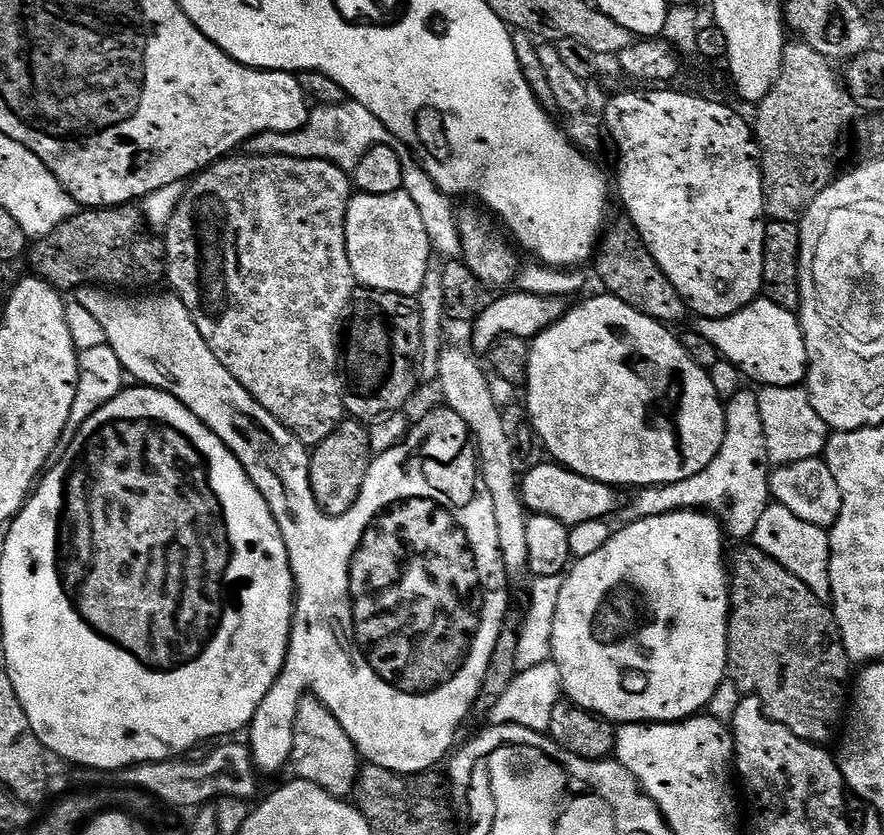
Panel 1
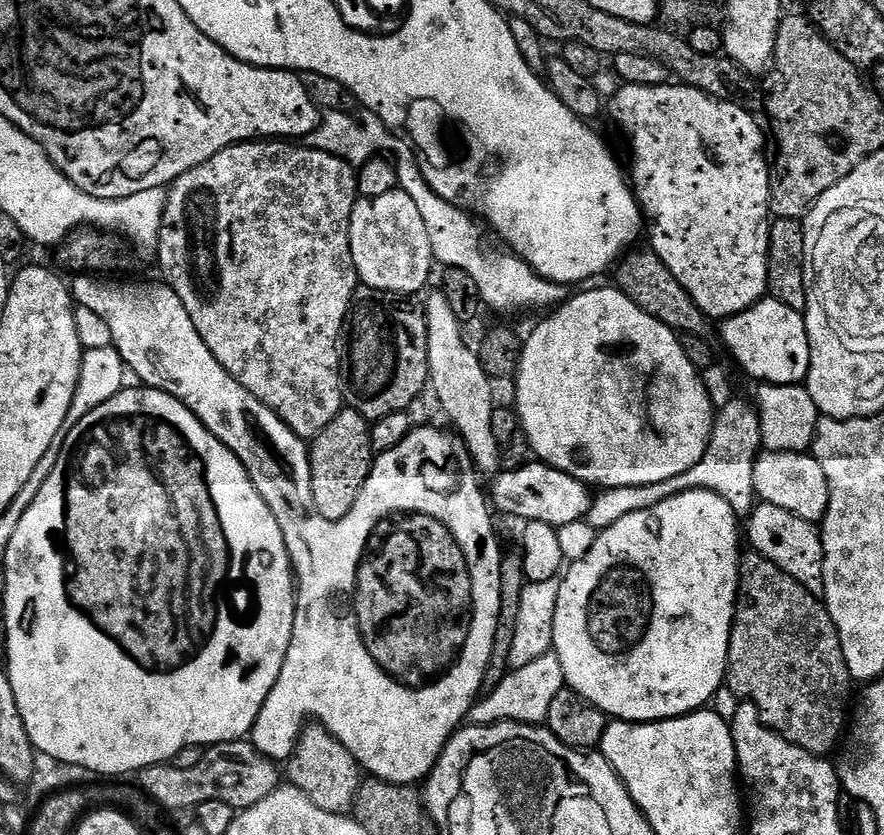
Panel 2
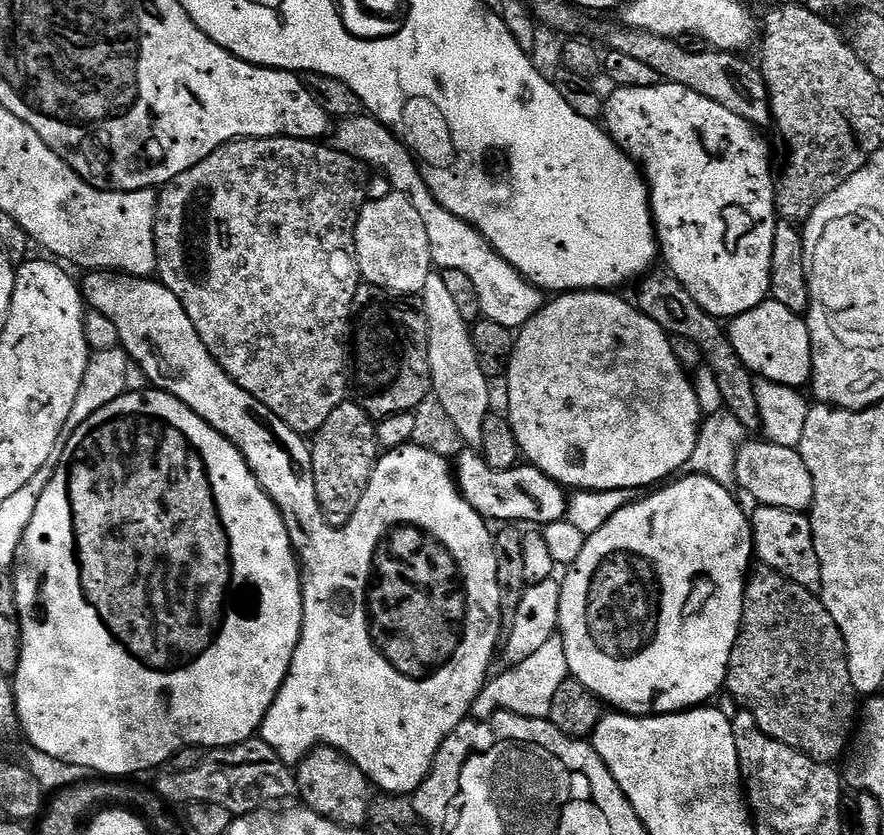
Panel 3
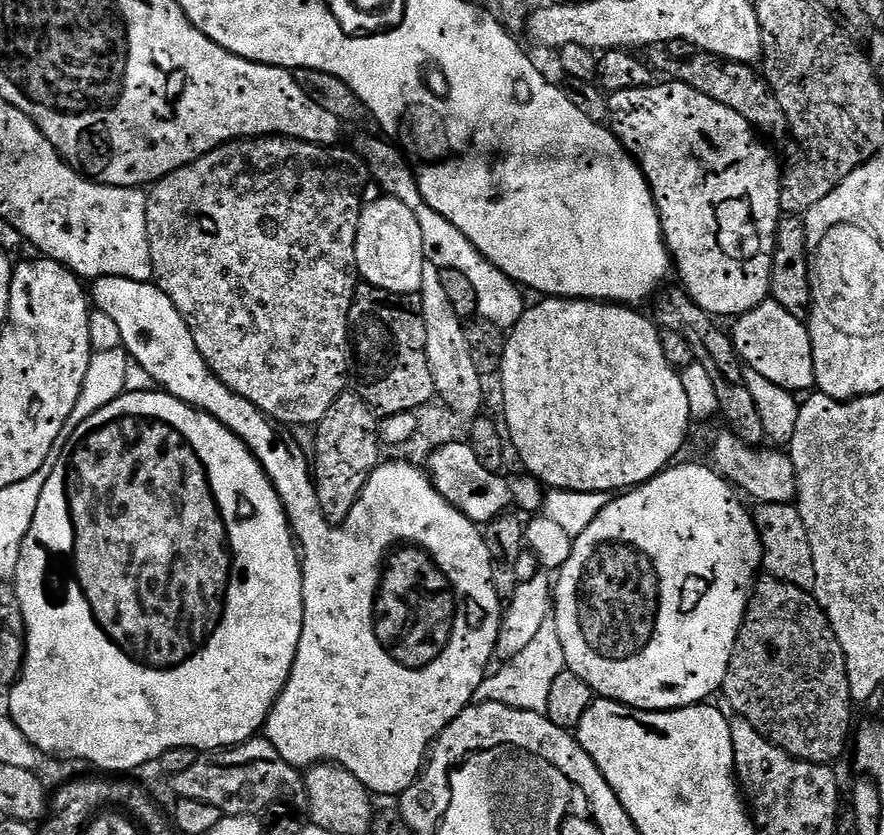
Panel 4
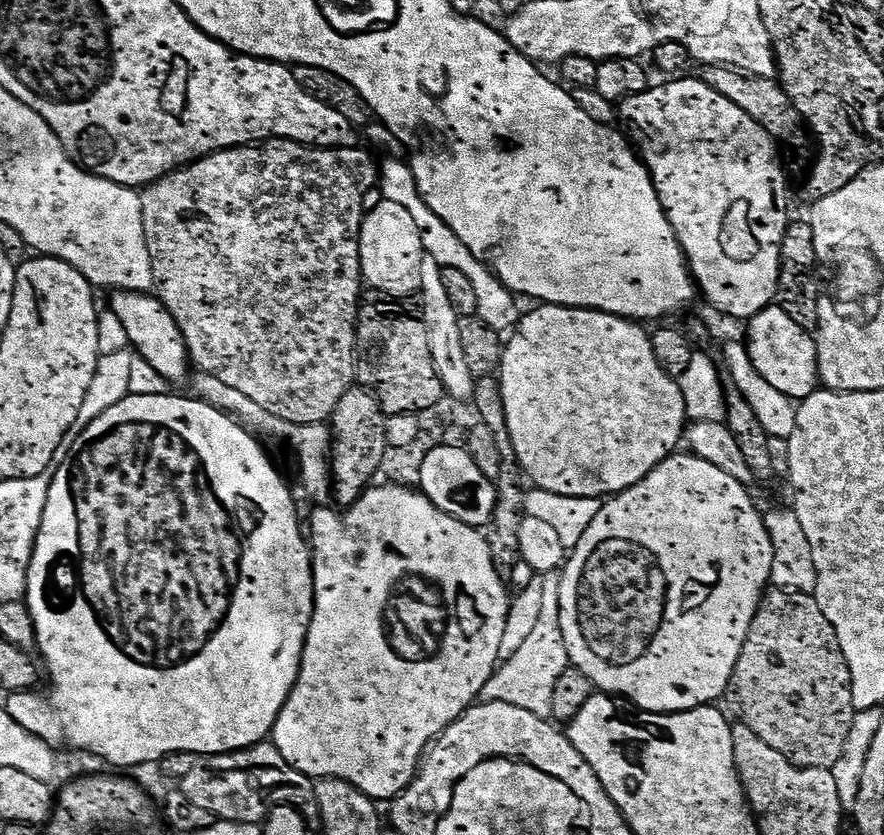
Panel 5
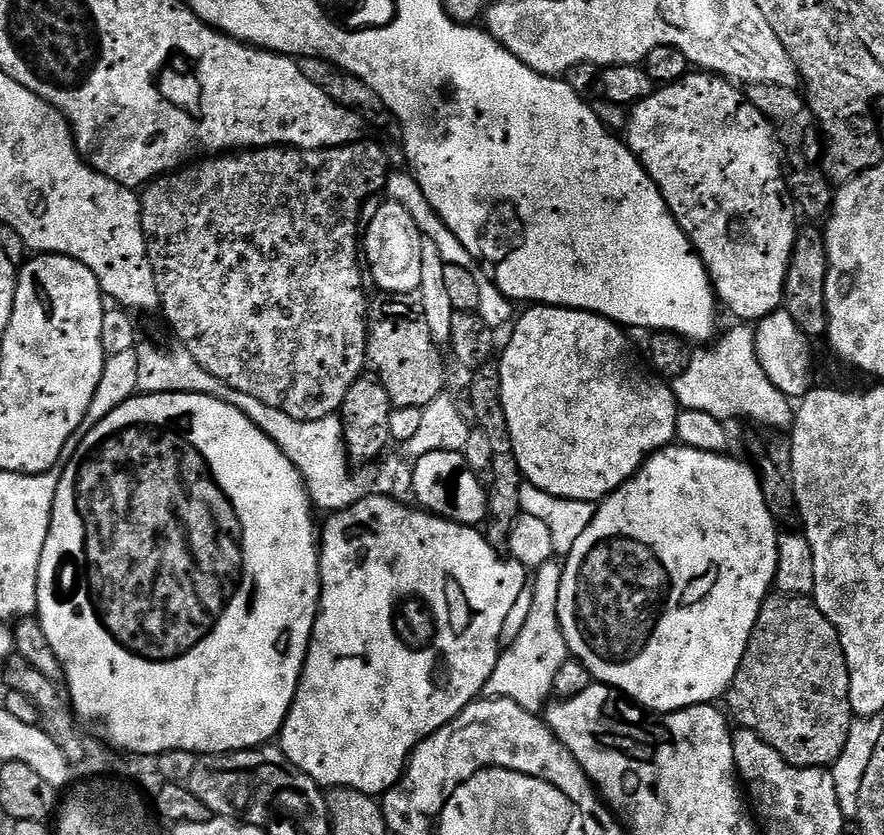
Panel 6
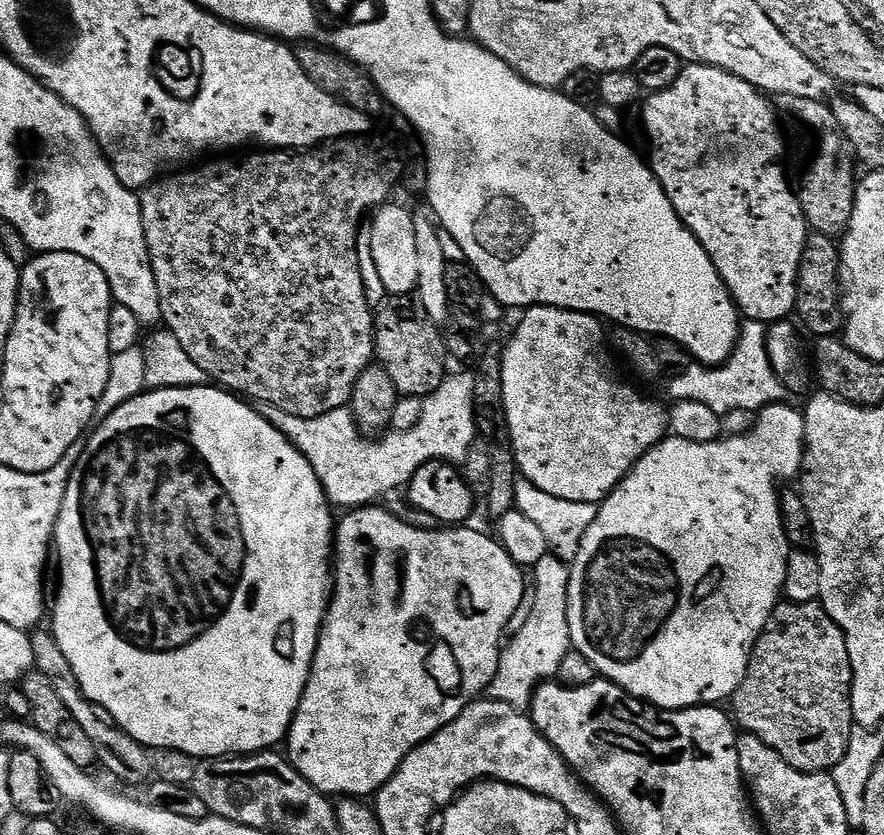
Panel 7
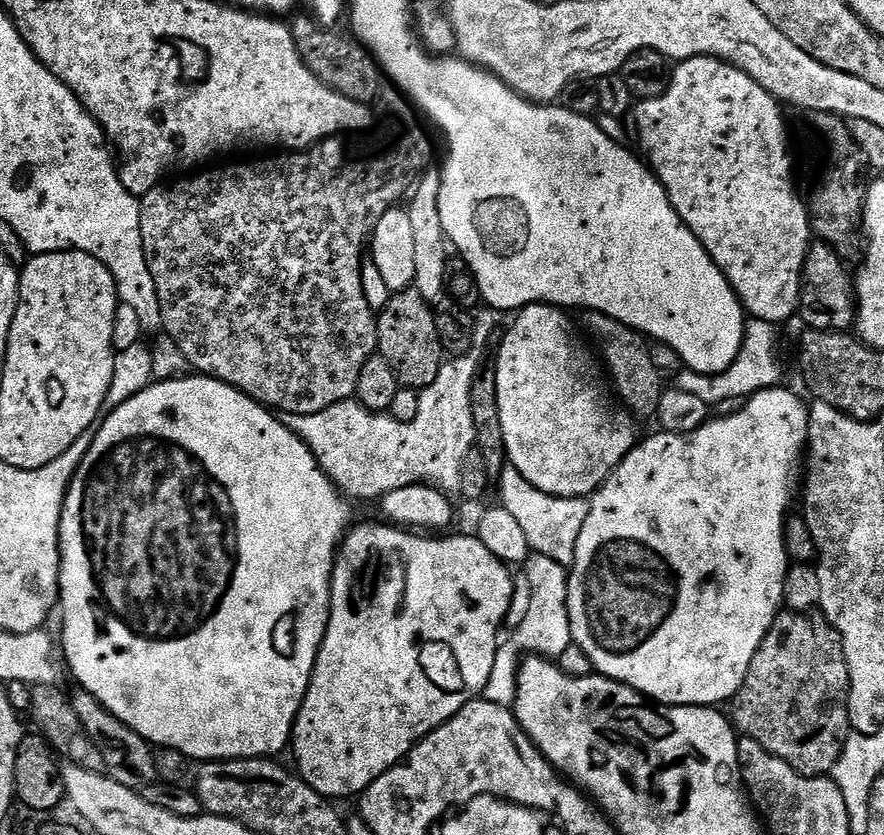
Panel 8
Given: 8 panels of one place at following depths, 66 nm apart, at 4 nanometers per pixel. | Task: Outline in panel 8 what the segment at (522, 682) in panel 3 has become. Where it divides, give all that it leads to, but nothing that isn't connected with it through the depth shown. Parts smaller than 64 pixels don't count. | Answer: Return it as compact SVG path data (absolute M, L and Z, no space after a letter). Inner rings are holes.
M532 554L523 565L522 571L523 579L528 580L532 587L530 610L526 610L526 618L522 618L520 625L511 633L512 641L509 644L501 643L497 647L494 670L490 670L490 678L482 693L483 699L503 708L512 708L516 703L516 675L520 672L522 658L529 654L559 658L562 650L566 650L566 646L573 643L568 613L569 569L554 562L554 558Z

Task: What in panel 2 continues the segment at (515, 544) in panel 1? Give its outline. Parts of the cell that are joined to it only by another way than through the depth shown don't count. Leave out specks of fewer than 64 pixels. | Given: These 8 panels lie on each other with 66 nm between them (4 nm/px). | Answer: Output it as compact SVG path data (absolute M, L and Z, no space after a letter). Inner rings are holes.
M429 291L426 315L428 318L428 375L430 377L431 391L436 391L440 404L444 407L446 415L452 419L451 427L455 429L472 456L472 463L481 473L501 471L500 454L502 446L495 438L492 425L493 381L480 365L480 357L464 345L464 332L462 321L454 318L454 310L450 310L450 302L446 302L443 291Z

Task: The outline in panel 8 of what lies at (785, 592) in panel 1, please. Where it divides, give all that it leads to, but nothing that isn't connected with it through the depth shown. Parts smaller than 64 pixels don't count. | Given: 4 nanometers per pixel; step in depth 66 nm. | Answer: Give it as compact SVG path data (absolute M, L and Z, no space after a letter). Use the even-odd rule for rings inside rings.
M784 610L770 626L742 686L730 701L730 719L741 737L758 742L798 774L828 776L852 732L848 713L851 688L838 630L819 615Z

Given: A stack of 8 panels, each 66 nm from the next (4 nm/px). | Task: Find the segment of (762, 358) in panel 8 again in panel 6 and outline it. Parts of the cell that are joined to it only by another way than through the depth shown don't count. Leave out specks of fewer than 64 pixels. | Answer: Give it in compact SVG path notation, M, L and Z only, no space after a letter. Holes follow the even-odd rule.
M748 322L733 325L724 337L719 337L720 344L697 347L700 349L691 353L684 372L671 381L677 405L683 410L702 410L725 422L731 422L735 416L745 416L768 428L787 429L794 419L794 404L766 378L766 370L762 370L762 362L758 362L755 327Z

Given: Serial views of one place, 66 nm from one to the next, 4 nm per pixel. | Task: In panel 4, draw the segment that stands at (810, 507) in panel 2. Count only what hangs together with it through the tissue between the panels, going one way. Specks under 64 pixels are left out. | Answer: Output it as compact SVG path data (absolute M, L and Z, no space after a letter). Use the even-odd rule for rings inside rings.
M721 432L712 444L711 463L729 484L739 489L745 497L753 496L760 504L791 504L797 499L796 470L787 451L771 452L768 446L743 444L733 432Z

